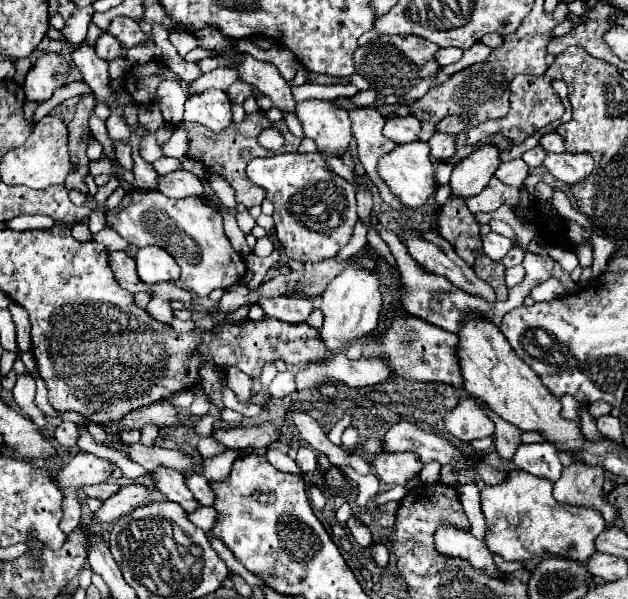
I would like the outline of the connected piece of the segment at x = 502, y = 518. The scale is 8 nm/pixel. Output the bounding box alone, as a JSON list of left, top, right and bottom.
[481,471,607,561]

